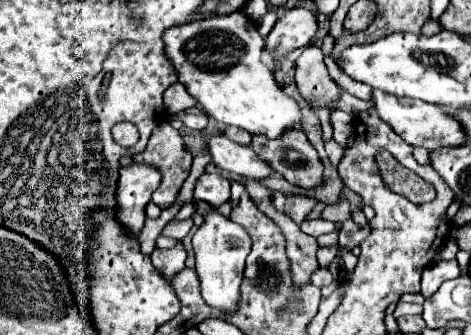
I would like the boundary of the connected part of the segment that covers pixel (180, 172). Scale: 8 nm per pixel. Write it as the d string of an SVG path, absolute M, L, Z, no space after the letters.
M160 123L146 149L134 155L134 163L152 165L162 173L160 187L152 193L152 201L162 209L170 207L176 201L180 185L190 173L192 155L188 153L182 135L170 127L170 123Z

